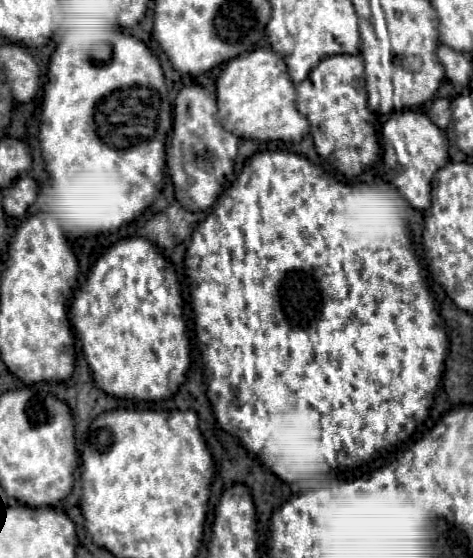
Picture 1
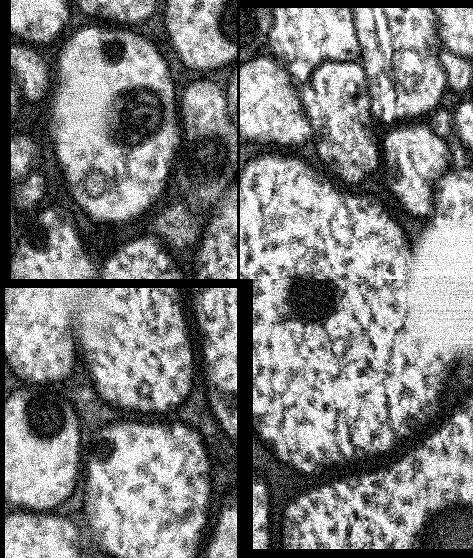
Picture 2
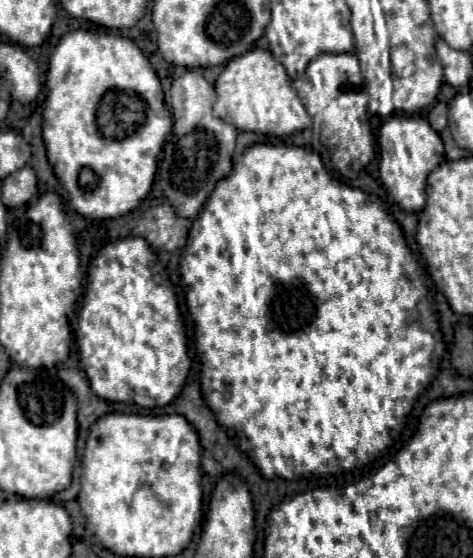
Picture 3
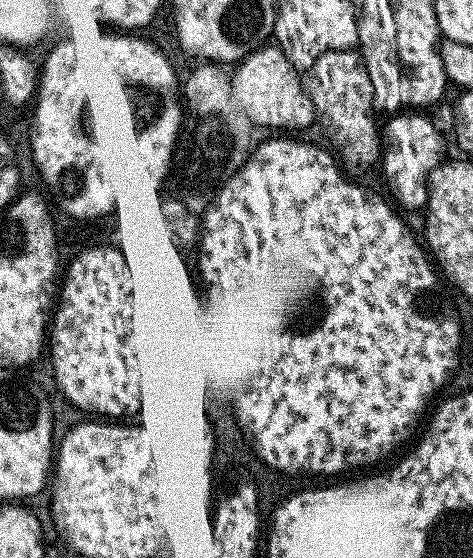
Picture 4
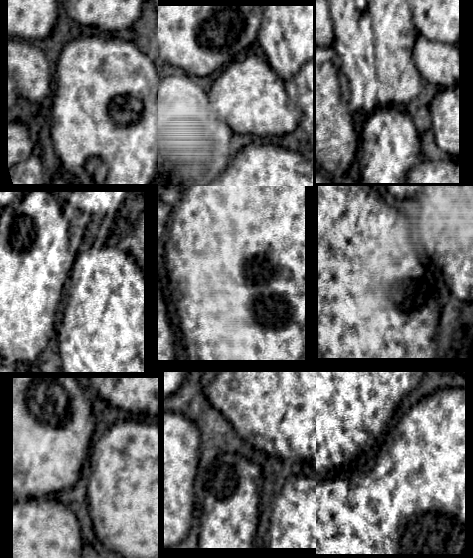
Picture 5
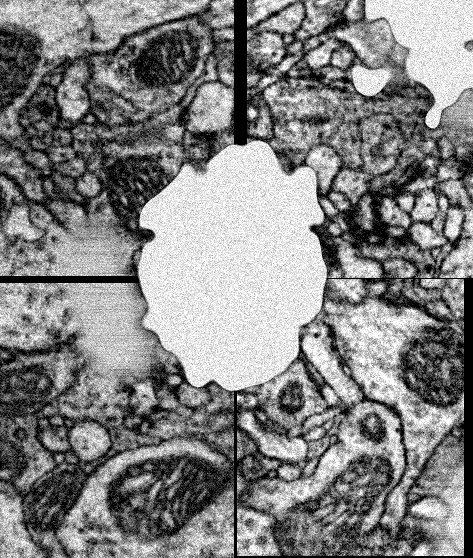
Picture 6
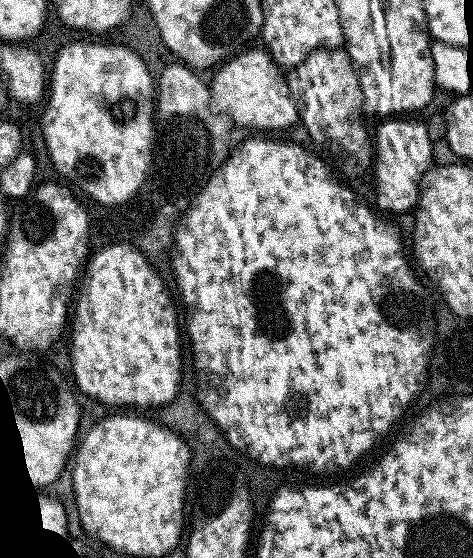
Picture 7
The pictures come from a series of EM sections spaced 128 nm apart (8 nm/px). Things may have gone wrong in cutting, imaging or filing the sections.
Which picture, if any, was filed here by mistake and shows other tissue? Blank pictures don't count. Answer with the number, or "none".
6

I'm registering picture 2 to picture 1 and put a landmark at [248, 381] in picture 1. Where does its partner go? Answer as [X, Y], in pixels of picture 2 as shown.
[264, 372]

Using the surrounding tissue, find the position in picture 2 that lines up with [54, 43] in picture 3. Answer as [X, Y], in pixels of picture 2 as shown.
[64, 42]

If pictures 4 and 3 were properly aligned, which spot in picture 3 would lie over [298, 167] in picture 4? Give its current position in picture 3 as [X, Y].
[287, 170]

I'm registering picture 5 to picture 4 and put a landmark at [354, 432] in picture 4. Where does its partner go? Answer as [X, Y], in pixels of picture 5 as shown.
[334, 430]

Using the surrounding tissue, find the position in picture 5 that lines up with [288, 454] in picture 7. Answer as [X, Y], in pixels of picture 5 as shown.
[294, 444]

